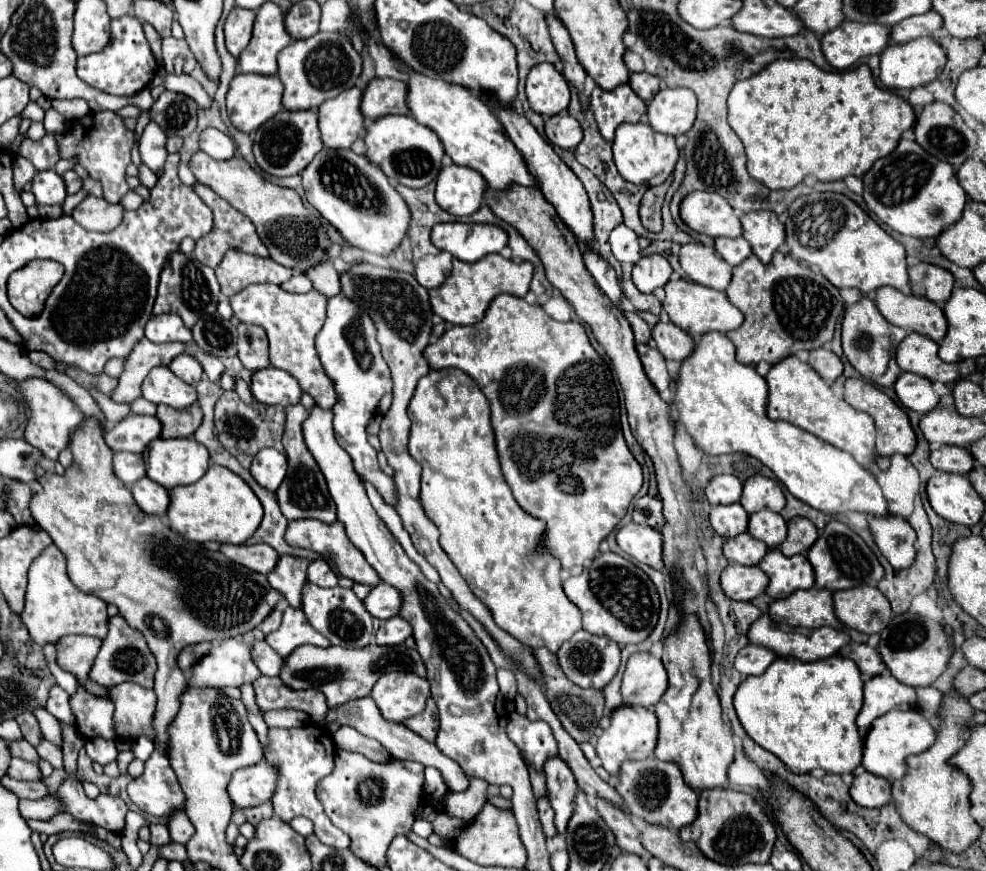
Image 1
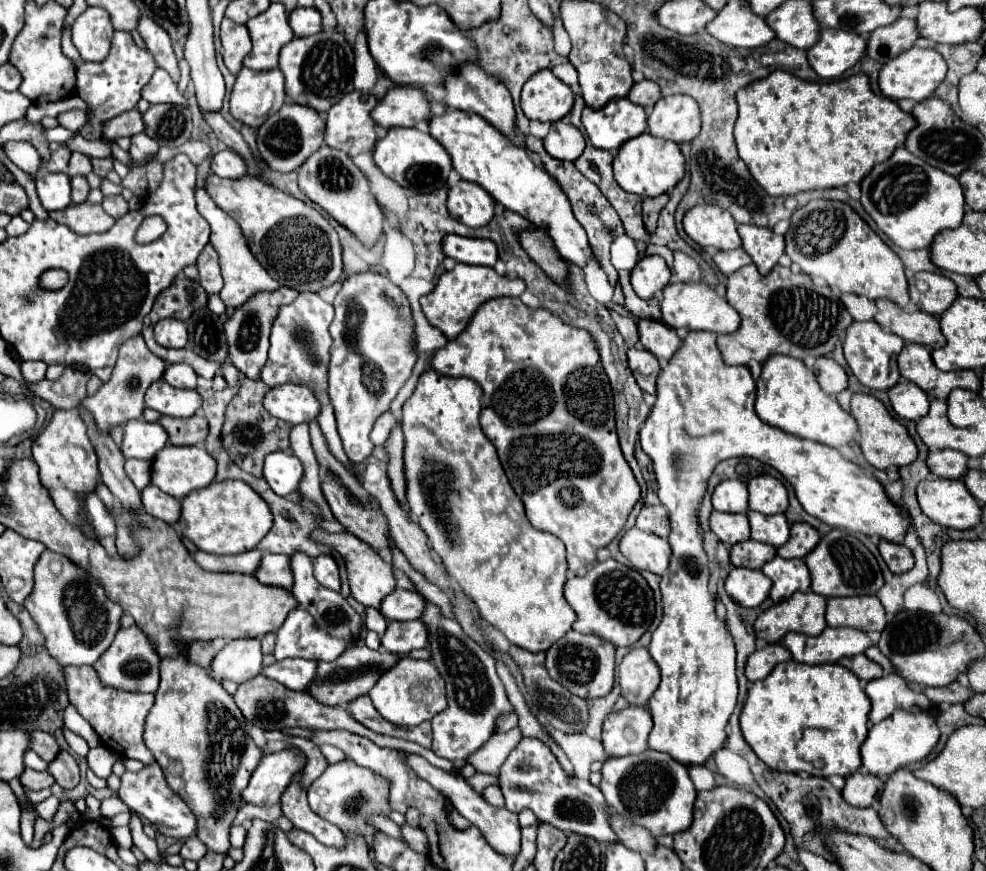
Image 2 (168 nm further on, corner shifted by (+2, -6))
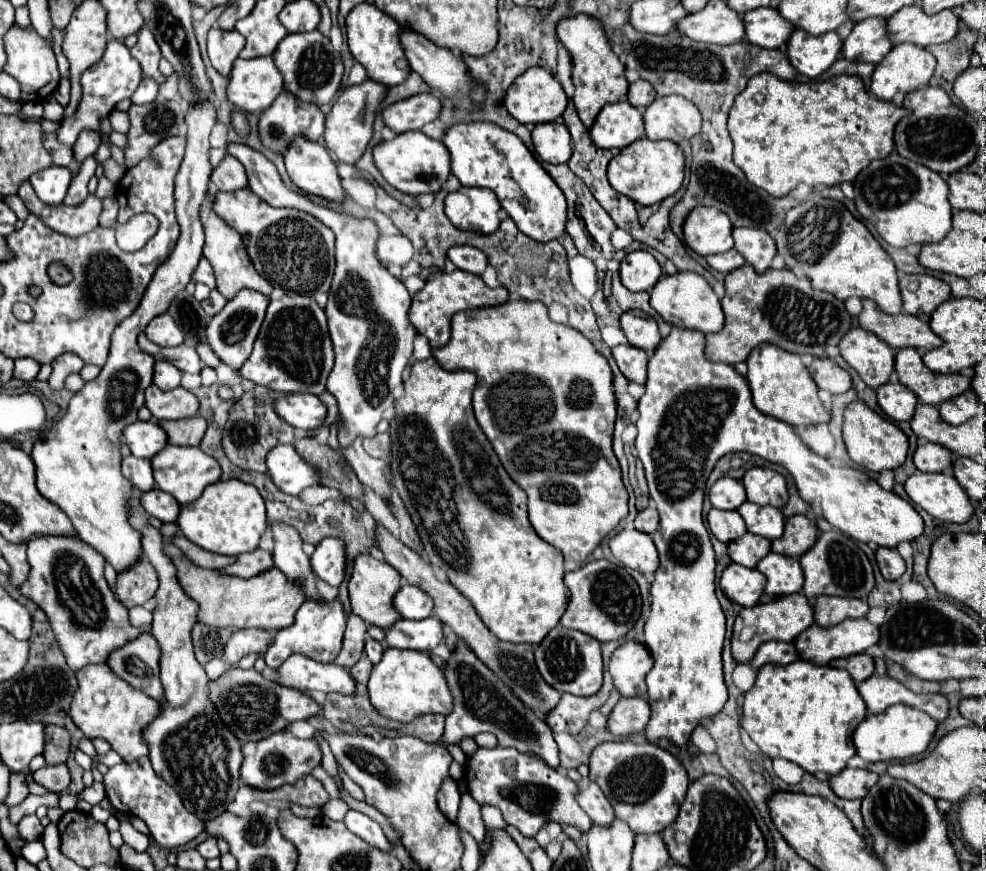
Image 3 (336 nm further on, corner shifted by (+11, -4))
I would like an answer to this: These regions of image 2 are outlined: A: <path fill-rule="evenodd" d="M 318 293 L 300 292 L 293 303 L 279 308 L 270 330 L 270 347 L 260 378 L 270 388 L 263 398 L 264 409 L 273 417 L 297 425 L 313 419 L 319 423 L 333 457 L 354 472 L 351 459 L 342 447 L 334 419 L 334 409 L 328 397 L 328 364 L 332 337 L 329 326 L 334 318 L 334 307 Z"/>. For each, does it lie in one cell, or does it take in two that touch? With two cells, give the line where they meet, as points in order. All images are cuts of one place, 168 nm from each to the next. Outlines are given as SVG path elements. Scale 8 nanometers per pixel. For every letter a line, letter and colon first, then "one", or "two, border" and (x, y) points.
A: two, border (270, 388), (285, 382), (304, 384), (312, 392), (319, 404), (316, 418)

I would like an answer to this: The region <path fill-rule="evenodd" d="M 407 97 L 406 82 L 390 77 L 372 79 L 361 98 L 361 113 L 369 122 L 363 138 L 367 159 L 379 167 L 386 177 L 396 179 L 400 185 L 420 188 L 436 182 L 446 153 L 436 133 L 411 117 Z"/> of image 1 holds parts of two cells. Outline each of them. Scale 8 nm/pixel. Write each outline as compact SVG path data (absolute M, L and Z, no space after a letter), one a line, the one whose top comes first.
M375 78L367 84L361 98L361 113L367 122L386 115L407 115L408 84L398 79Z
M386 115L369 121L363 138L367 146L367 159L379 167L386 177L396 179L400 185L420 188L436 182L446 153L436 133L418 123L411 115Z

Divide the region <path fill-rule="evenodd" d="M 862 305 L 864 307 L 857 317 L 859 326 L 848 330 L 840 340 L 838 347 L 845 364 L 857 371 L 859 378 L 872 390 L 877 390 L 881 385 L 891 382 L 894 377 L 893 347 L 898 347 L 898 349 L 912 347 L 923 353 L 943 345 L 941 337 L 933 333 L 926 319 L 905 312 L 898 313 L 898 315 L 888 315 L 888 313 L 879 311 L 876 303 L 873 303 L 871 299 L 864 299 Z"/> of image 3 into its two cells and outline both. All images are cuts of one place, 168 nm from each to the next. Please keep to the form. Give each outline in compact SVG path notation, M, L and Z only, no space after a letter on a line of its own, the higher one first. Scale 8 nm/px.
M864 299L862 305L864 307L857 317L859 326L874 333L876 337L888 343L890 348L912 347L923 353L943 345L941 337L933 333L926 319L905 312L888 315L879 311L871 299Z
M855 326L842 337L838 347L845 364L857 371L859 378L872 390L877 390L893 379L893 349L874 333Z

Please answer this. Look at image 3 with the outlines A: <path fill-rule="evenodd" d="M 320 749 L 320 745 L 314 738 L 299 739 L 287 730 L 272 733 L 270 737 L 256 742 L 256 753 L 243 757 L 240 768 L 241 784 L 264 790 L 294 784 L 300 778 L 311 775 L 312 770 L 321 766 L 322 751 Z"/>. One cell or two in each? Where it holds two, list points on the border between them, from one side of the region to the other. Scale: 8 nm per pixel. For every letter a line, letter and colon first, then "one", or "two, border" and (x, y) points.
A: one

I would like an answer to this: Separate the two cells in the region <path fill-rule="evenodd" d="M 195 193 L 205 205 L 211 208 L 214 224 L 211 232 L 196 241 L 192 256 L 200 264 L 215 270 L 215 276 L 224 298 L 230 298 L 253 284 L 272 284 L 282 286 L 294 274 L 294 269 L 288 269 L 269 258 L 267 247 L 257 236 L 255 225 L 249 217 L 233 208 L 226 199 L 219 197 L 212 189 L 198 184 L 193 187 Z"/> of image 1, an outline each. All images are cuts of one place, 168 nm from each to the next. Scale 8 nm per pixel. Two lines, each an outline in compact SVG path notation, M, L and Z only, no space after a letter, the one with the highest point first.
M198 184L193 187L195 193L199 194L200 199L205 205L211 208L214 216L214 224L211 232L196 241L192 256L199 261L200 264L206 265L207 268L215 270L223 261L223 256L231 249L238 249L253 255L259 255L269 258L267 247L257 236L255 225L249 220L249 217L243 215L240 211L233 208L226 199L219 197L212 189L205 185Z
M238 249L227 251L222 260L215 269L215 276L224 298L233 297L253 284L282 286L295 272L294 269L275 263L271 258Z

